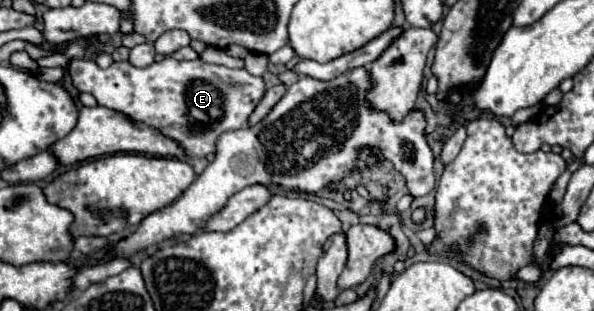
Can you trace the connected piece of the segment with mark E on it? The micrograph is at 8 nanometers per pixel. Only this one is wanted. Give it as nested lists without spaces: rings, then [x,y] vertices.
[[[165,57],[161,63],[143,69],[129,61],[115,61],[111,67],[101,69],[91,59],[71,59],[69,75],[75,89],[91,93],[99,105],[119,111],[177,141],[189,157],[213,153],[219,135],[241,129],[265,93],[261,77],[253,77],[245,69],[211,65],[201,57],[195,61]]]

